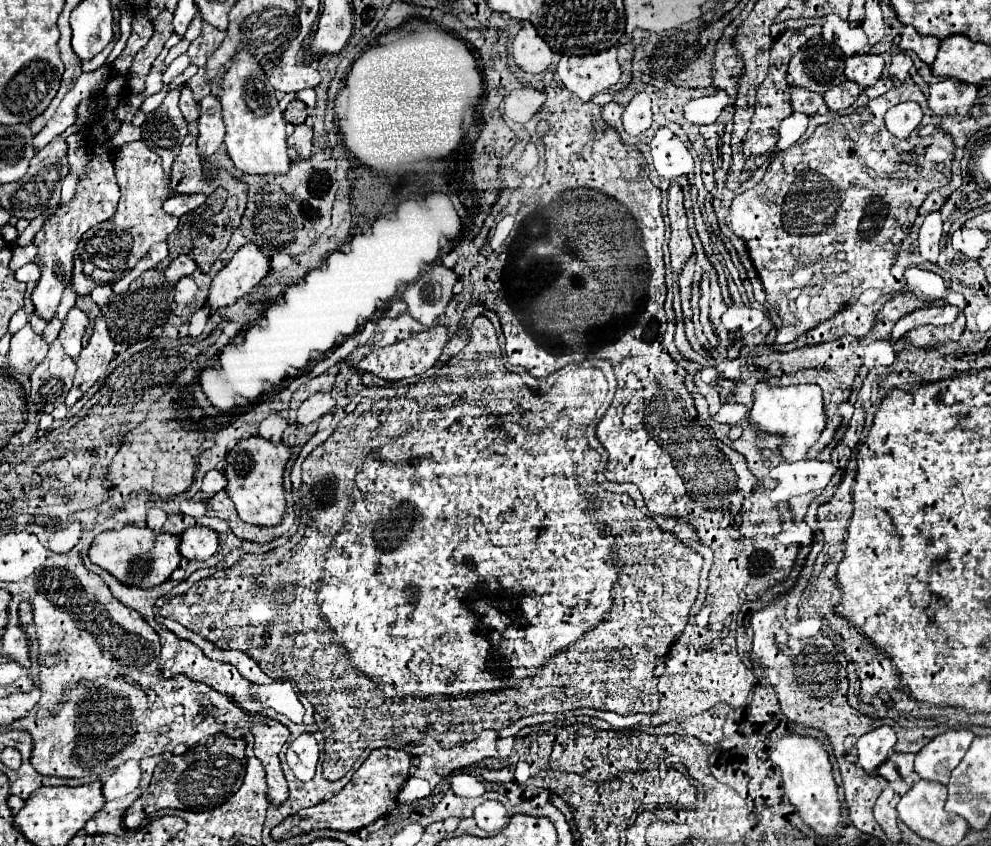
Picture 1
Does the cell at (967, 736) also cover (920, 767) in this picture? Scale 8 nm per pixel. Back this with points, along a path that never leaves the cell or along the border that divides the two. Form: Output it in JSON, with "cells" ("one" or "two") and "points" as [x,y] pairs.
{"cells":"one","points":[[953,742],[932,760]]}

